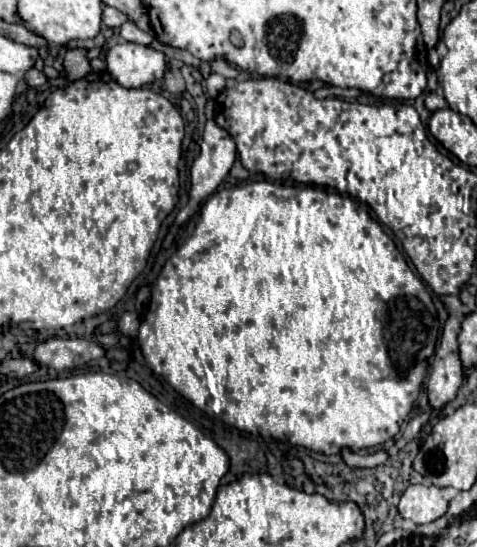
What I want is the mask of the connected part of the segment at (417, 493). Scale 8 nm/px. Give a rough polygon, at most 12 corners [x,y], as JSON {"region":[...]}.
{"region":[[413,484],[397,508],[415,524],[429,524],[447,512],[437,486]]}

